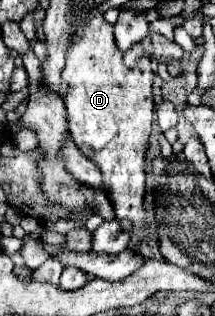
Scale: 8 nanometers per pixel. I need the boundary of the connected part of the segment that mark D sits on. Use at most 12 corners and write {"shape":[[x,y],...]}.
{"shape":[[103,16],[69,40],[69,132],[117,218],[147,236],[151,62],[123,64]]}

